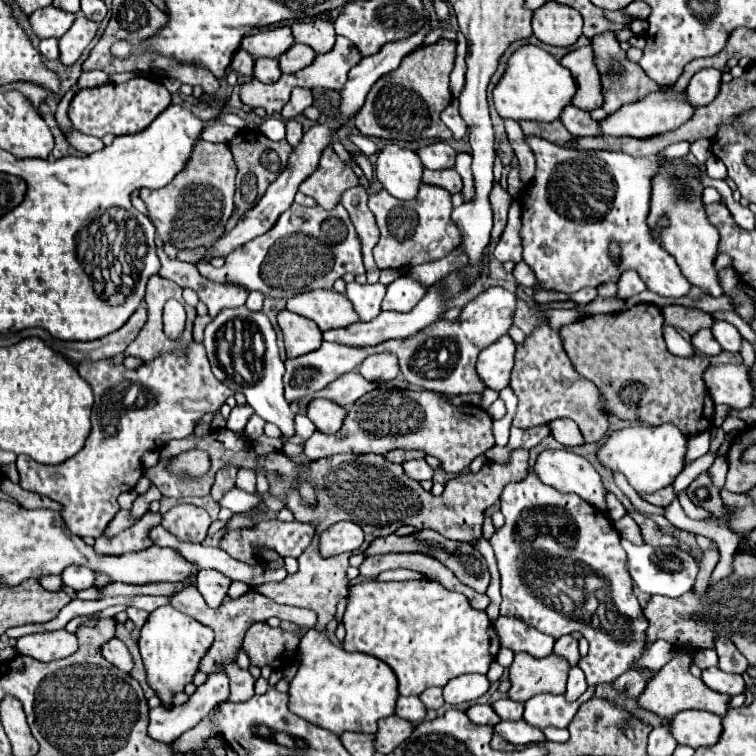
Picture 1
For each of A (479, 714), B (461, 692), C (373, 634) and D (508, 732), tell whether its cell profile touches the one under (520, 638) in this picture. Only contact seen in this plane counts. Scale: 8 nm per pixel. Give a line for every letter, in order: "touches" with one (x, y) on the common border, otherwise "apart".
A: apart
B: apart
C: touches (496, 633)
D: apart

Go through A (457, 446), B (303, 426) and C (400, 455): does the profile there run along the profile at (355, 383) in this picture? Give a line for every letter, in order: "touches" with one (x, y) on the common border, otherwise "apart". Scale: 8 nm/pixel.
A: touches (365, 394)
B: apart
C: apart

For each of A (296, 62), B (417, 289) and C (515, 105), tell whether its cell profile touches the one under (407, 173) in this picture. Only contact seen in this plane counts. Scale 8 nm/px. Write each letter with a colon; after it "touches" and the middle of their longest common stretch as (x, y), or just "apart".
A: apart
B: apart
C: apart

